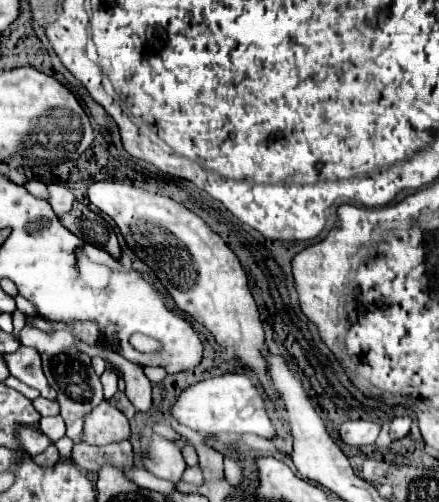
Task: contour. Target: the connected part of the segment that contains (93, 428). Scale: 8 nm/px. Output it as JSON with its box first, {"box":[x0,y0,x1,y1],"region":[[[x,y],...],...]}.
{"box":[84,402,130,444],"region":[[[110,402],[98,404],[84,420],[84,444],[112,444],[130,438],[128,418]]]}

